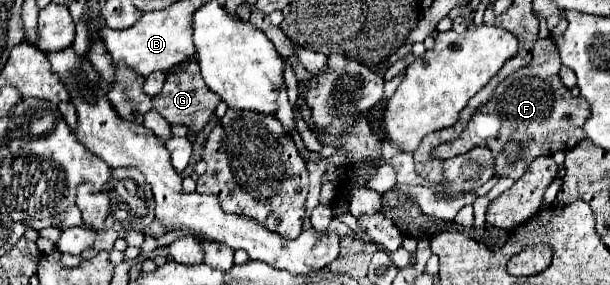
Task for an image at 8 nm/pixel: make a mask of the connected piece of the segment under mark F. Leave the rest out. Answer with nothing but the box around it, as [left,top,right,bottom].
[435,38,589,180]

